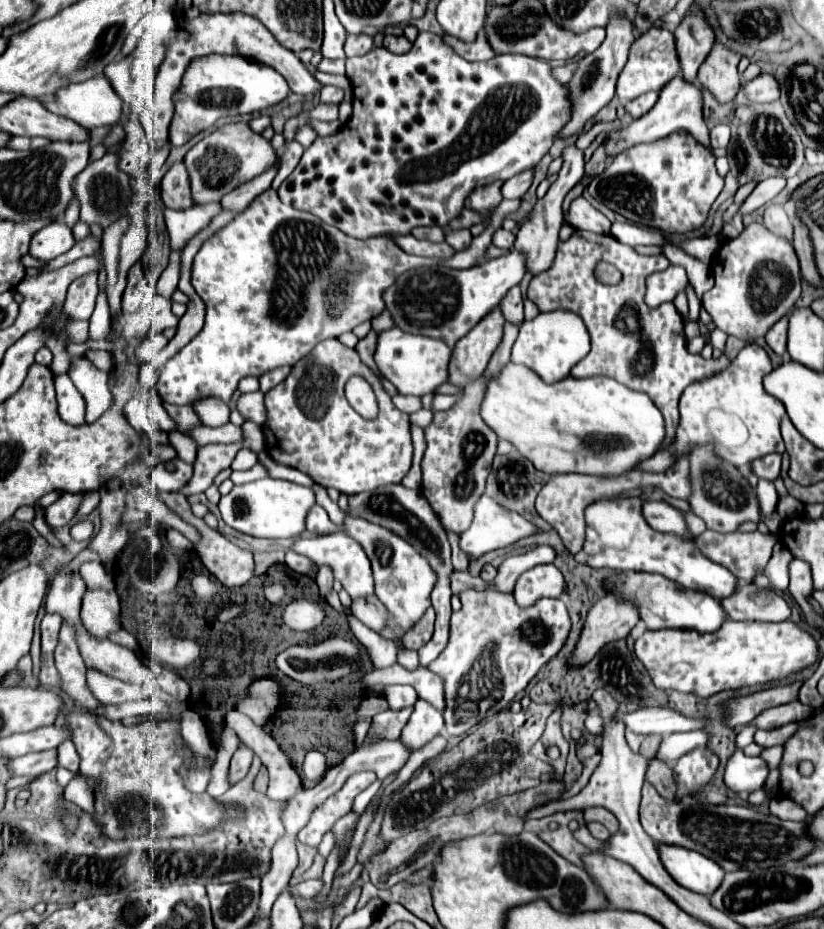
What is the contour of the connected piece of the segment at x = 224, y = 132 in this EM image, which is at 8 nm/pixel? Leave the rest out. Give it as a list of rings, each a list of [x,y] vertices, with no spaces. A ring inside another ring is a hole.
[[[229,123],[219,127],[217,131],[203,137],[197,145],[193,145],[185,155],[185,167],[191,179],[191,195],[195,205],[219,203],[225,193],[231,193],[245,181],[265,173],[277,161],[277,155],[267,139],[259,133],[253,133],[247,123]]]

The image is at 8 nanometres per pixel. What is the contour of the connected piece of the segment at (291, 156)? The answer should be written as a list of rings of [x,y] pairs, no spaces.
[[[289,141],[283,151],[281,151],[281,157],[279,157],[279,171],[273,179],[273,189],[279,189],[279,185],[289,177],[289,173],[297,167],[299,159],[303,155],[303,147],[297,143],[297,141]]]

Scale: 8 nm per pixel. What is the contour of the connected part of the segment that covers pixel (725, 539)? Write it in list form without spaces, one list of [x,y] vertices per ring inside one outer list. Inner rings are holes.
[[[705,531],[695,539],[695,545],[699,547],[699,551],[709,557],[711,561],[727,567],[737,579],[739,583],[749,583],[755,581],[755,577],[765,569],[769,557],[771,557],[771,549],[773,549],[773,533],[717,533],[717,531]]]

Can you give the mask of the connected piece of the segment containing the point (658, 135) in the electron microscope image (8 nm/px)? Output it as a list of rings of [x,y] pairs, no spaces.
[[[677,75],[673,81],[669,81],[661,93],[659,93],[659,101],[655,103],[655,107],[645,113],[639,119],[633,119],[625,125],[621,125],[615,131],[609,131],[605,137],[605,157],[617,157],[619,153],[623,153],[625,149],[633,147],[633,145],[641,145],[641,143],[653,143],[657,139],[663,139],[675,131],[689,131],[699,143],[703,143],[705,147],[709,147],[709,129],[703,121],[701,115],[701,89],[695,83],[687,83],[683,81],[681,75]]]

